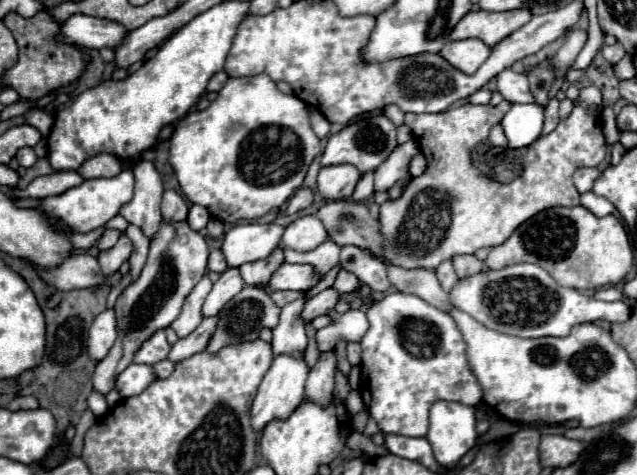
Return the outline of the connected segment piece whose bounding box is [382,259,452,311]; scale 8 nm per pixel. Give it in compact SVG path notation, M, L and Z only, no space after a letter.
M382 259L386 269L388 269L388 279L390 283L402 291L402 293L412 293L422 297L426 303L442 309L442 311L450 311L452 303L448 299L448 293L442 291L436 271L430 269L404 269L398 267L386 259Z

